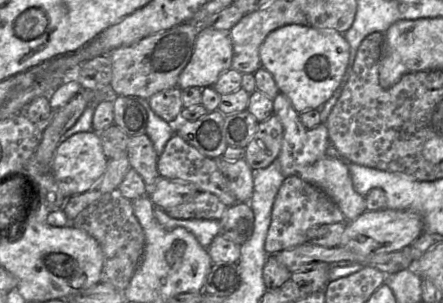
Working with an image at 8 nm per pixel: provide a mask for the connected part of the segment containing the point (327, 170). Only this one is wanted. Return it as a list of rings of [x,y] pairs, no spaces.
[[[326,155],[301,168],[297,175],[325,192],[341,210],[346,221],[355,220],[367,210],[365,197],[355,191],[349,170],[341,160]]]

